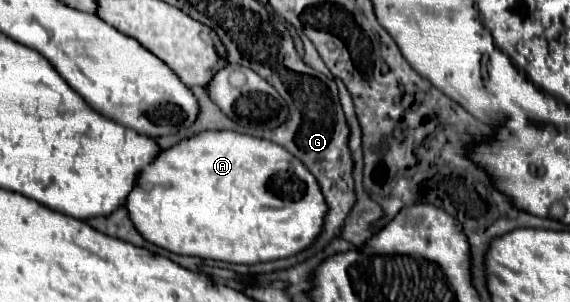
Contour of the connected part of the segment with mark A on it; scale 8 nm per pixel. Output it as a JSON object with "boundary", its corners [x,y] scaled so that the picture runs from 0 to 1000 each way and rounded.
{"boundary":[[[407,430],[351,437],[333,464],[284,497],[281,523],[256,550],[221,662],[242,768],[267,808],[305,841],[351,848],[407,874],[449,874],[509,854],[554,801],[568,755],[575,675],[551,576],[495,483],[418,444]]]}

